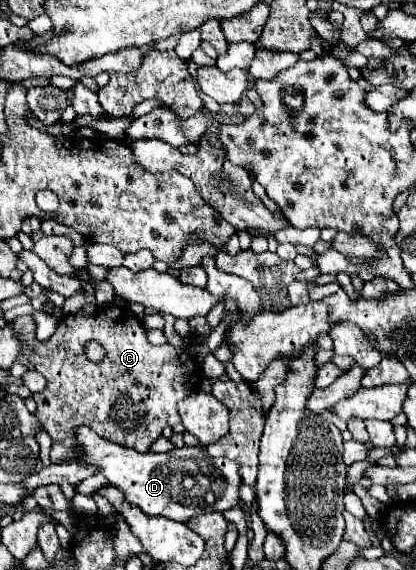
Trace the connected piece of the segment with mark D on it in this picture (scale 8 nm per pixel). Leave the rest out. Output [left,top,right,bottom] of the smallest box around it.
[77,427,241,523]

